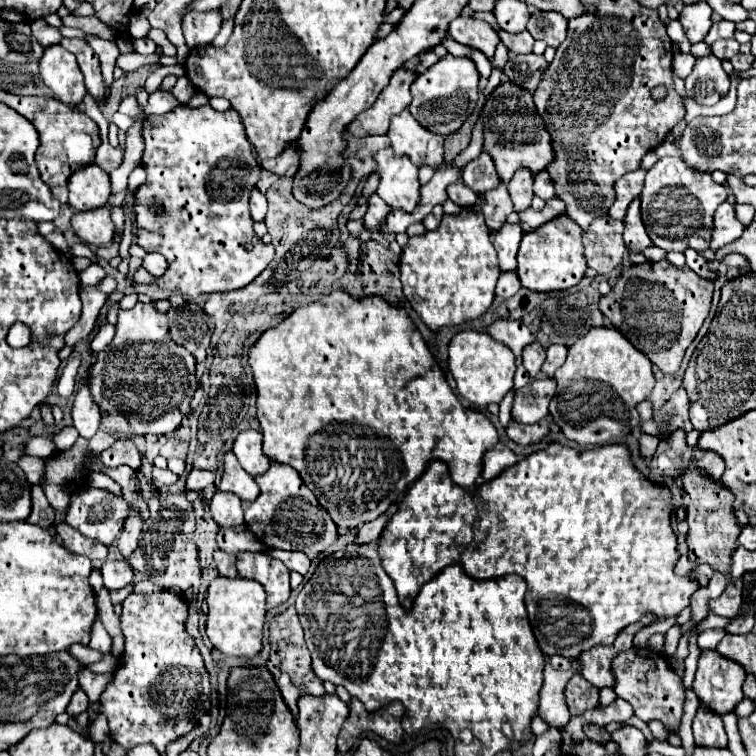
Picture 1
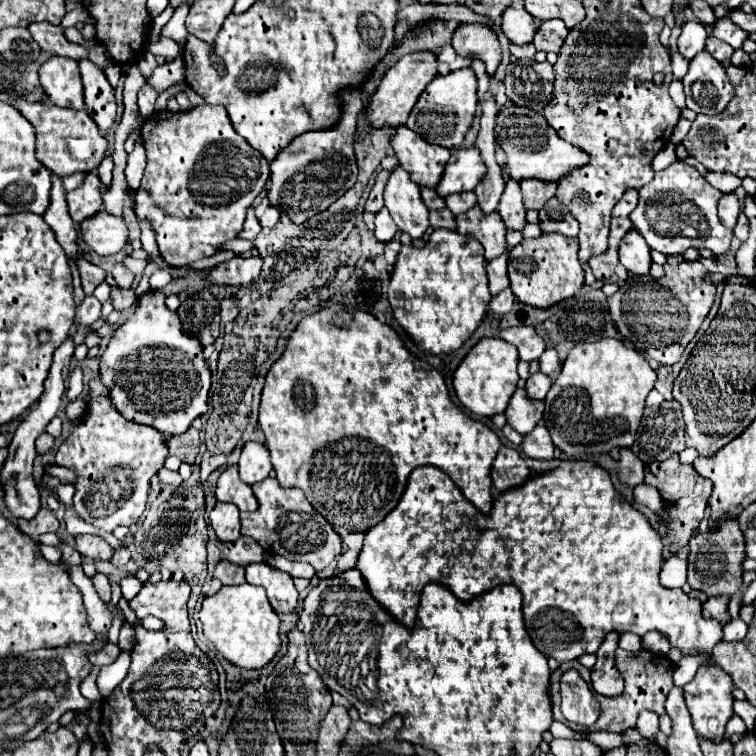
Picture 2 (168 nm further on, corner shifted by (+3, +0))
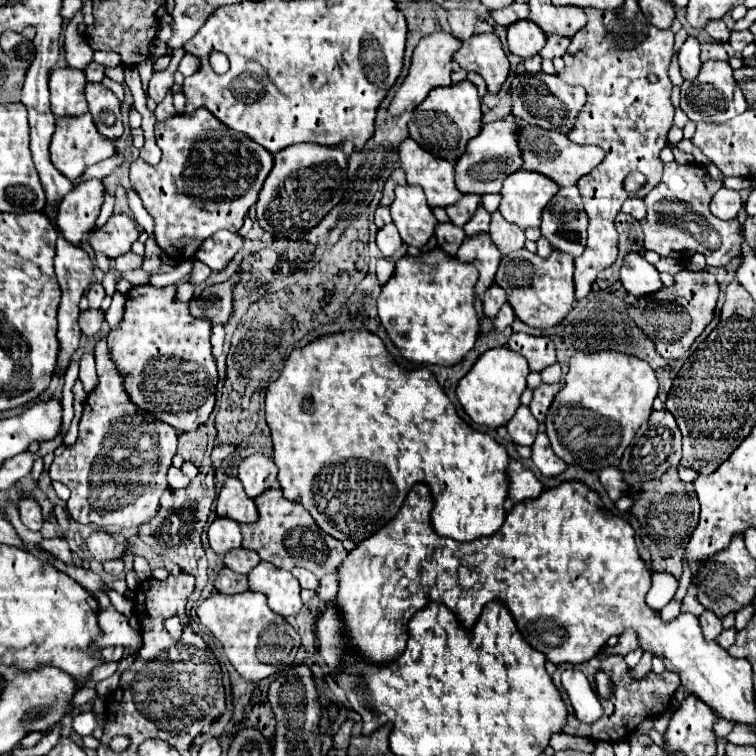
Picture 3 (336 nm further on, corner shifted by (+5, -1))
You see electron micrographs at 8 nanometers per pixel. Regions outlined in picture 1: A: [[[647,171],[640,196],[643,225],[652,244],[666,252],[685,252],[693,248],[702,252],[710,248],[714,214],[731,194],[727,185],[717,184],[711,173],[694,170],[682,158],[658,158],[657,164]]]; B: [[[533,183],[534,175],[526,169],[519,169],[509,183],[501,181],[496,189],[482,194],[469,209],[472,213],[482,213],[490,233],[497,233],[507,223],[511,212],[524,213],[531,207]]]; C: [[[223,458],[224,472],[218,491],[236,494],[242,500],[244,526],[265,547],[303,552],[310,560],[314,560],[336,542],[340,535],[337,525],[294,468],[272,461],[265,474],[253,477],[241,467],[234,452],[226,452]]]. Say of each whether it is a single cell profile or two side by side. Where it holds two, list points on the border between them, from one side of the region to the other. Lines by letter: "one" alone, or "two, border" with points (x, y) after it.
A: one
B: two, border (507, 183), (505, 188), (508, 191), (509, 201), (514, 210)
C: two, border (254, 477), (253, 479), (258, 486), (259, 493), (252, 501), (242, 501)

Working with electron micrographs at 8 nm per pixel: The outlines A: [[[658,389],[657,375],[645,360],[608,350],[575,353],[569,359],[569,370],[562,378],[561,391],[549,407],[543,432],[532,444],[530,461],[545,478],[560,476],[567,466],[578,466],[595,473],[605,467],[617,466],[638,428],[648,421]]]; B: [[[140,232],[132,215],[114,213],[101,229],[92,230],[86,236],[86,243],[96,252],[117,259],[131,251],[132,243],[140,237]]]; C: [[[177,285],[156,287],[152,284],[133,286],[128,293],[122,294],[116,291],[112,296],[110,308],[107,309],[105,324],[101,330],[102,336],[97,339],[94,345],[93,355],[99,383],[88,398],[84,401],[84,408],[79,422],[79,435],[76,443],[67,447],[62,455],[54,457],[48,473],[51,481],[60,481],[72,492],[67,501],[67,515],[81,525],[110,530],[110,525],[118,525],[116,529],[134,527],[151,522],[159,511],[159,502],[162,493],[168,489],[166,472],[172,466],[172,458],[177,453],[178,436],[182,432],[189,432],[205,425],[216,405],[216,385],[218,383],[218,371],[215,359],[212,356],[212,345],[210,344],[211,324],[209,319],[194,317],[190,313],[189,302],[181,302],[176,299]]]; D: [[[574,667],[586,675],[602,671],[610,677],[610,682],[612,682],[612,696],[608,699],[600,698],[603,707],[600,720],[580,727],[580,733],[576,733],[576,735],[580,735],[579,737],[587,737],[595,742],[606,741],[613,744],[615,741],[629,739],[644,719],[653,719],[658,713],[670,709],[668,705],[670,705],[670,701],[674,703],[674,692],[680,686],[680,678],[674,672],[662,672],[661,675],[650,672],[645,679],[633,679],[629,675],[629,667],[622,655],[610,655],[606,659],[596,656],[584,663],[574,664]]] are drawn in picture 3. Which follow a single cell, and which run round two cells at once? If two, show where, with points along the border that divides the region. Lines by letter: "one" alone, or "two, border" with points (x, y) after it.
A: two, border (542, 432), (547, 435), (553, 452), (567, 465)
B: one
C: two, border (125, 296), (120, 322), (106, 337), (111, 359), (122, 373), (129, 398), (180, 432)
D: one

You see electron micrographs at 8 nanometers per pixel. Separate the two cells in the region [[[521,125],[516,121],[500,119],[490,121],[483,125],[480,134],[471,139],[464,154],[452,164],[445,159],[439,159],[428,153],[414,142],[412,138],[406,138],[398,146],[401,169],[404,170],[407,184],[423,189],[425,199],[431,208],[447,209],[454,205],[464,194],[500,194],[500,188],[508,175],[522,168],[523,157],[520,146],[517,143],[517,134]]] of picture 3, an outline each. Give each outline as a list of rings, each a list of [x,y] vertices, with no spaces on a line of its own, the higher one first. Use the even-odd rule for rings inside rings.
[[[500,119],[483,125],[480,134],[471,139],[464,154],[455,164],[455,182],[458,189],[465,194],[500,194],[500,188],[508,175],[522,168],[523,157],[517,143],[517,134],[521,125],[516,121]]]
[[[412,138],[400,143],[398,153],[407,184],[423,189],[431,208],[446,210],[464,196],[455,182],[455,164],[428,153]]]

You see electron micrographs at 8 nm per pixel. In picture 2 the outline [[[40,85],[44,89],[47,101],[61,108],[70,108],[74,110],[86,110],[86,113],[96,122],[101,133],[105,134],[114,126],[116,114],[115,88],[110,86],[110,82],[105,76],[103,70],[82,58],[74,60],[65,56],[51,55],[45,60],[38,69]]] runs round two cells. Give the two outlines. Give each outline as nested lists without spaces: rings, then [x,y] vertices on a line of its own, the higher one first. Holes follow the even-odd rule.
[[[51,55],[38,69],[47,101],[61,108],[85,110],[83,84],[77,60]]]
[[[82,58],[77,62],[83,84],[86,113],[96,122],[101,133],[105,134],[114,126],[117,116],[115,88],[110,86],[103,70],[96,68],[90,60]]]

